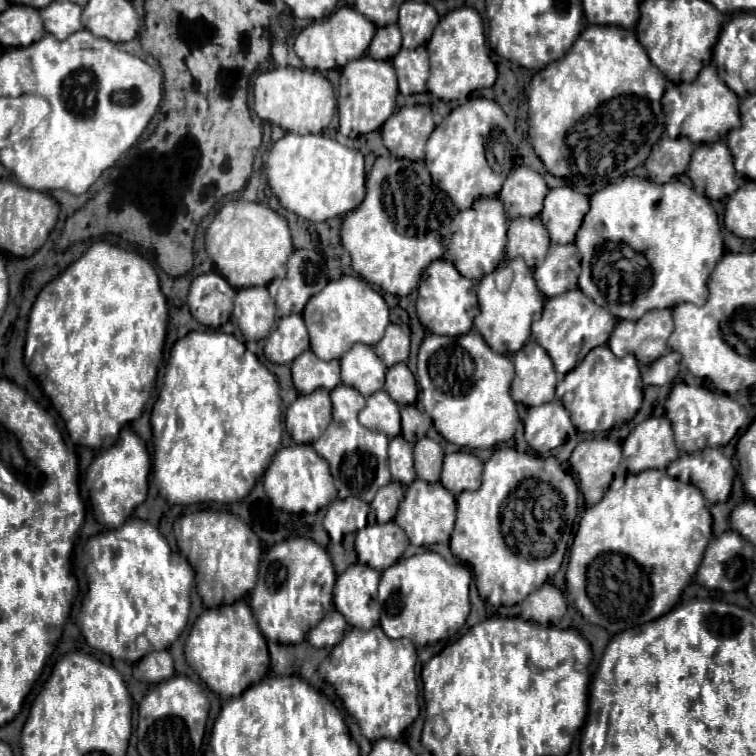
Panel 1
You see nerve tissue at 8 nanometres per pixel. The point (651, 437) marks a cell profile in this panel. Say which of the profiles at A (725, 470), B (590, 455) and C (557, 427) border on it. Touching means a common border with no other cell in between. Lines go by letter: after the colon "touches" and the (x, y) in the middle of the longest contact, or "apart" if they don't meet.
A: touches (673, 461)
B: touches (622, 453)
C: apart

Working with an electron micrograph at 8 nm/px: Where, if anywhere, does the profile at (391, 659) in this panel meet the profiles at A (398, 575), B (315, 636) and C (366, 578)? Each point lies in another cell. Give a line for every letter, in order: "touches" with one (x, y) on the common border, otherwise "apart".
A: touches (398, 637)
B: touches (341, 640)
C: touches (368, 629)

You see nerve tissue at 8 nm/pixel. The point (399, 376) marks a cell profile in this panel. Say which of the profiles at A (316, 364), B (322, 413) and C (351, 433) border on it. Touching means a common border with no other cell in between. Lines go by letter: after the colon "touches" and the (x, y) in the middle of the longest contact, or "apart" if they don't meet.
A: apart
B: apart
C: apart

